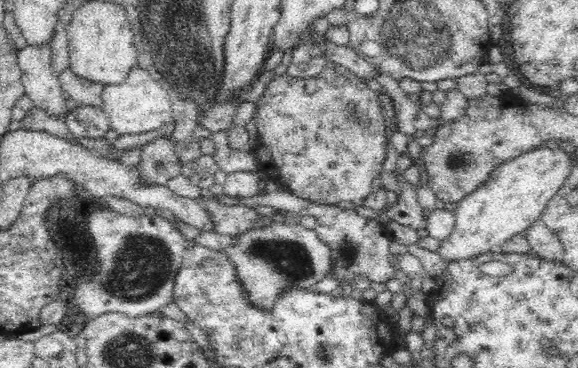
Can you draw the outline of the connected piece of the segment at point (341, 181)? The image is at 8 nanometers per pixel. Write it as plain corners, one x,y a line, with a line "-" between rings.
327,61
325,70
317,78
292,78
286,73
275,76
256,104
257,134
253,154
258,170
287,186
290,193
317,204
358,210
367,196
383,187
380,173
390,138
386,130
387,118
375,90
347,68

